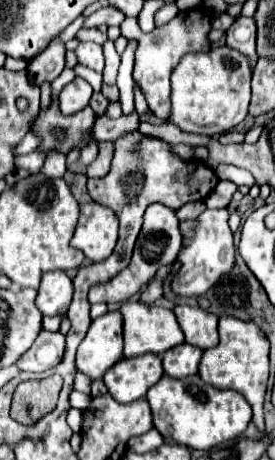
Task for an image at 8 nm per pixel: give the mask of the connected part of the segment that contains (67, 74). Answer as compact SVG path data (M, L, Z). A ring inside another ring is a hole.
M65 69L53 83L51 83L51 89L53 89L53 93L55 93L55 97L59 95L59 91L67 85L67 83L71 83L75 79L75 73L73 73L73 69Z

